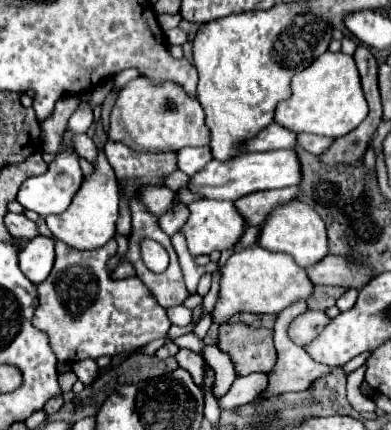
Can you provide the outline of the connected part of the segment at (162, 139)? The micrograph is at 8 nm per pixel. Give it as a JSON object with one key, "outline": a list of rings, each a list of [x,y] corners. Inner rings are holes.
{"outline":[[[138,76],[130,80],[118,94],[118,100],[110,114],[108,138],[124,142],[132,150],[140,152],[164,152],[184,148],[176,144],[206,146],[210,144],[210,130],[204,122],[204,110],[198,98],[188,96],[182,86],[170,80],[156,84],[146,76]]]}

